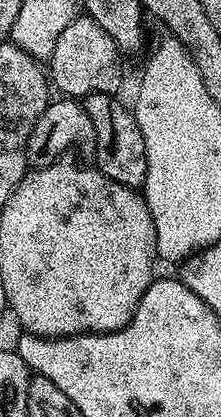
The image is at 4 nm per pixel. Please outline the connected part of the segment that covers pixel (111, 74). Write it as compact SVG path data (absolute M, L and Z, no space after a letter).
M77 17L62 29L58 45L54 45L52 58L46 67L50 72L50 83L60 90L61 96L77 101L90 95L116 95L120 87L120 59L122 53L110 41L110 33L92 19Z

